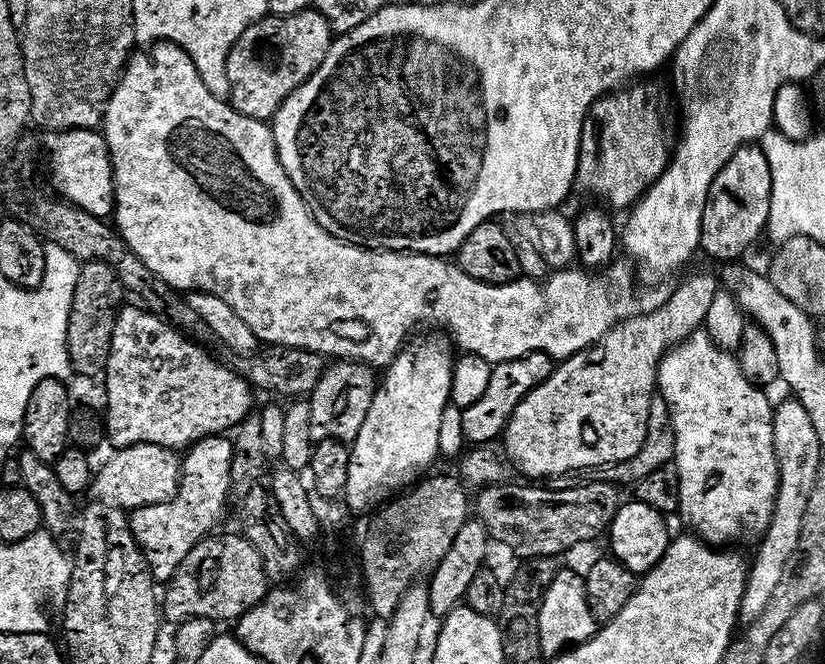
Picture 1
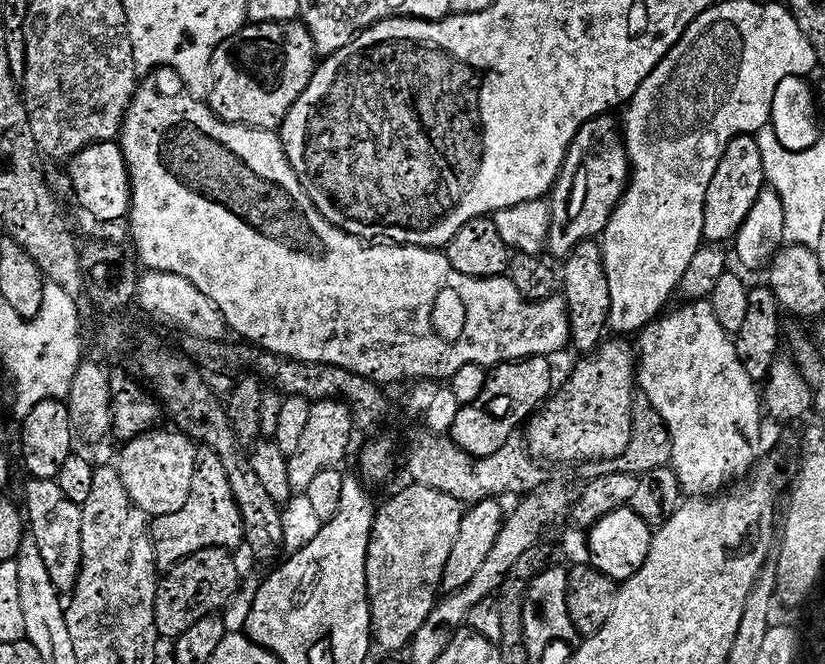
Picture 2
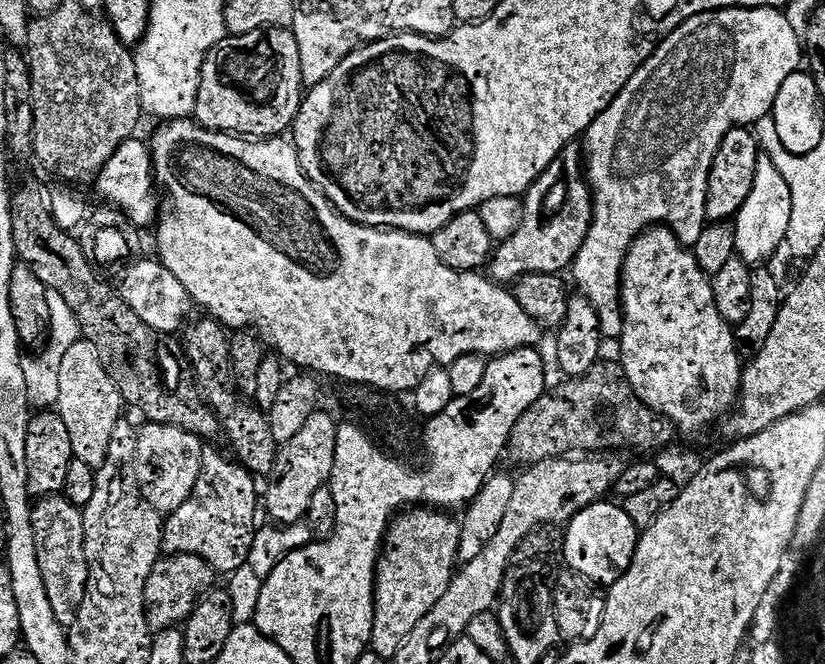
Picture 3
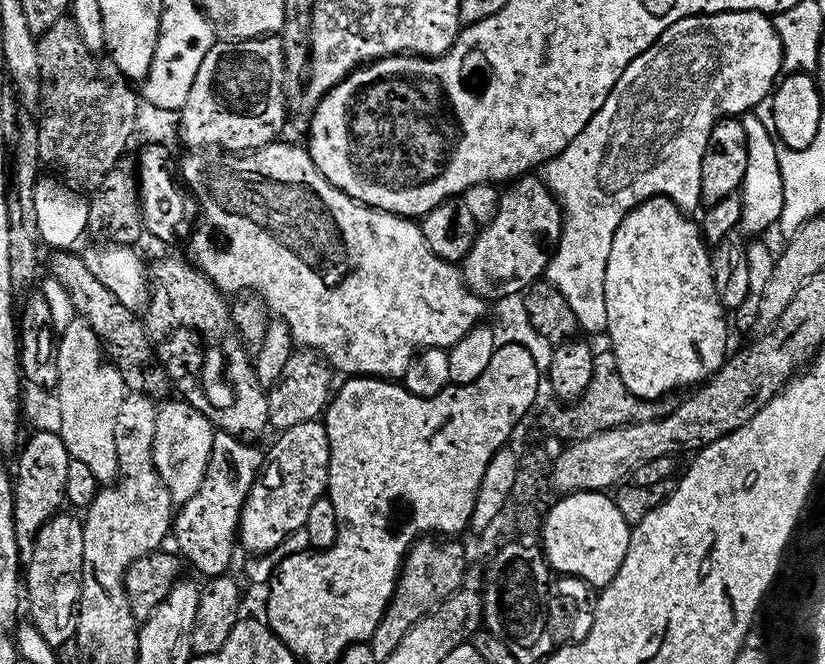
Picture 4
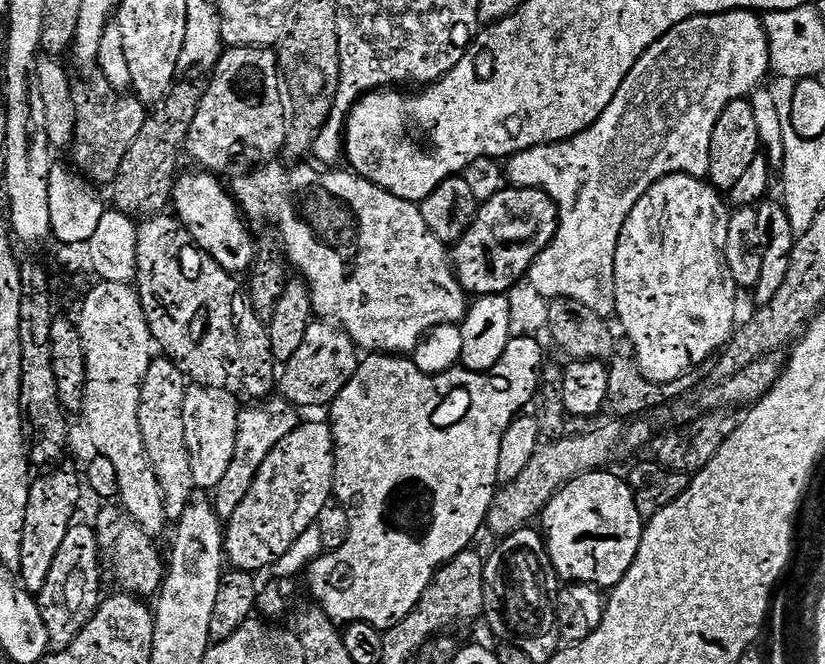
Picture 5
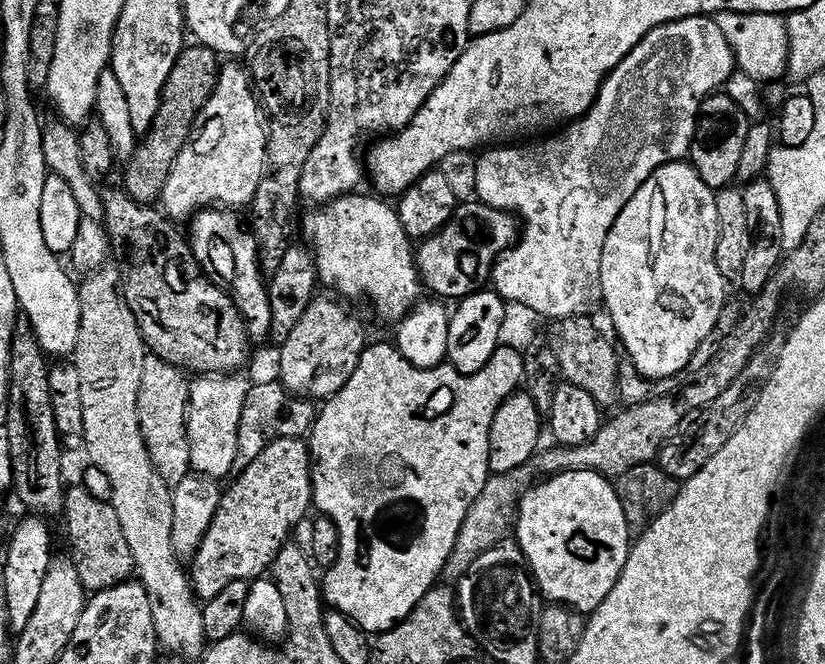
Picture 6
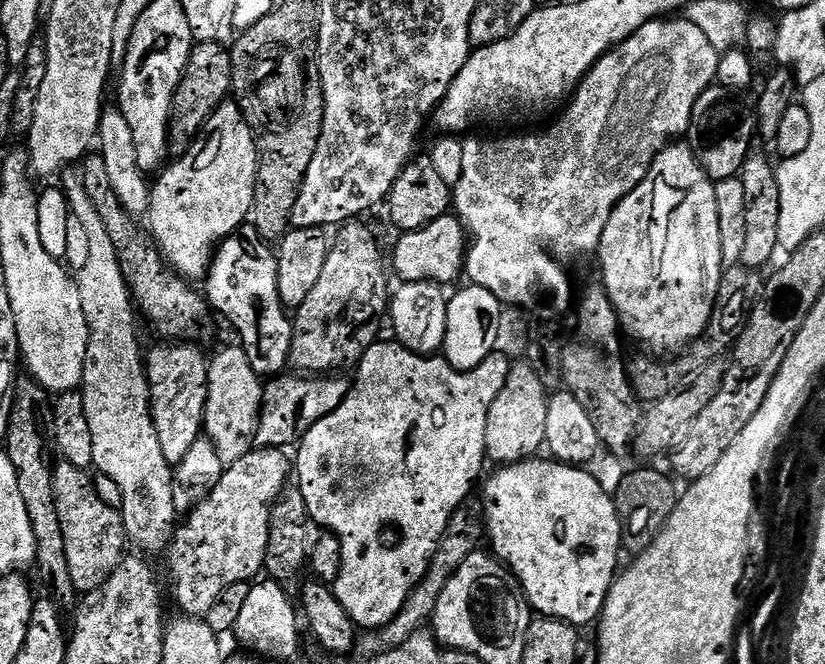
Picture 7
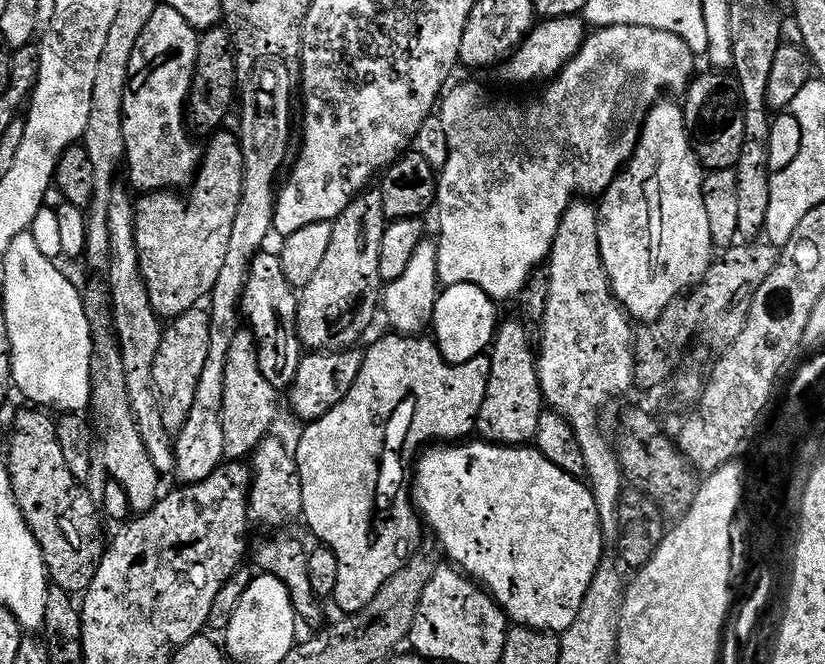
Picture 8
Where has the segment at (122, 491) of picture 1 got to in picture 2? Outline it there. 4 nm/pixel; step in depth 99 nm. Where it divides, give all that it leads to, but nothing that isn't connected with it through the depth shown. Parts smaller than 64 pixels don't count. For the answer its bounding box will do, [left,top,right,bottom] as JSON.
[120,430,198,518]

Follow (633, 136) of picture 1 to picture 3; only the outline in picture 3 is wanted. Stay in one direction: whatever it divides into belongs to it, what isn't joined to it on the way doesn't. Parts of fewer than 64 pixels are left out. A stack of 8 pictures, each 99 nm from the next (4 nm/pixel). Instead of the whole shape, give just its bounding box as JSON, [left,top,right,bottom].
[490,142,592,286]

